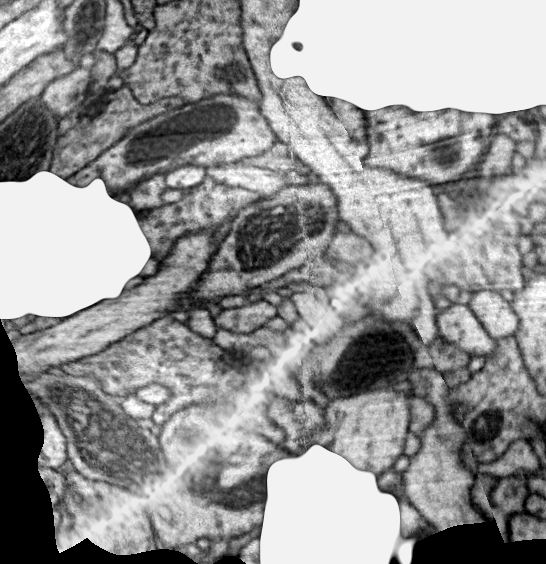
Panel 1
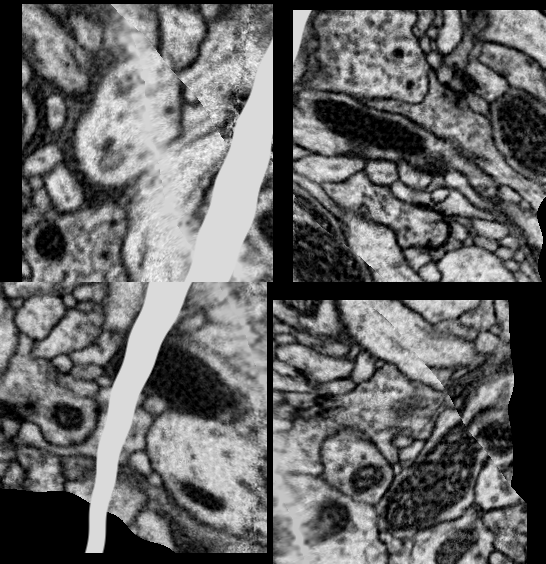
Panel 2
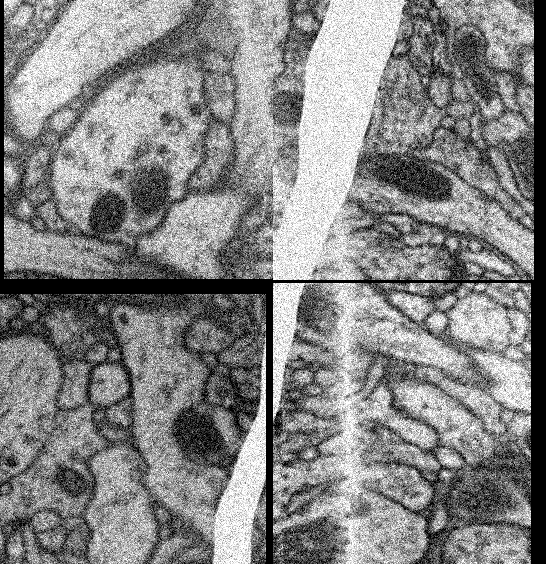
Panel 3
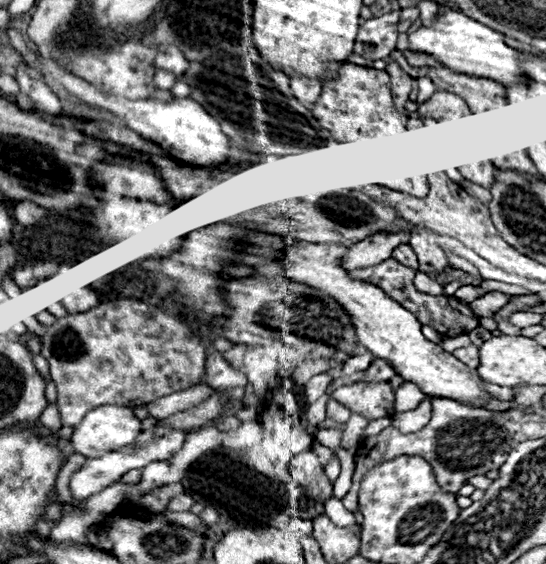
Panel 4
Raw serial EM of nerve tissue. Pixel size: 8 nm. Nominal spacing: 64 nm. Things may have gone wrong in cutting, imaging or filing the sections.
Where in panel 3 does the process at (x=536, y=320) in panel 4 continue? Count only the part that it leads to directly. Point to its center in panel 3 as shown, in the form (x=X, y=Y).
(x=486, y=259)

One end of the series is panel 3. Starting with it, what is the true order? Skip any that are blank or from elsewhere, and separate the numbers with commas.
3, 1, 2, 4

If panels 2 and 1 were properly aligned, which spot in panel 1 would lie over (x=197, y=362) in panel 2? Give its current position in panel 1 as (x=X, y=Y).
(x=352, y=347)

